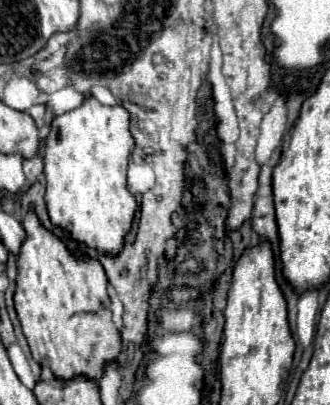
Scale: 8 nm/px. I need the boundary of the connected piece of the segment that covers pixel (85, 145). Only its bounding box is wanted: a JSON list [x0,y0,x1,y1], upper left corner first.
[44,95,136,255]

